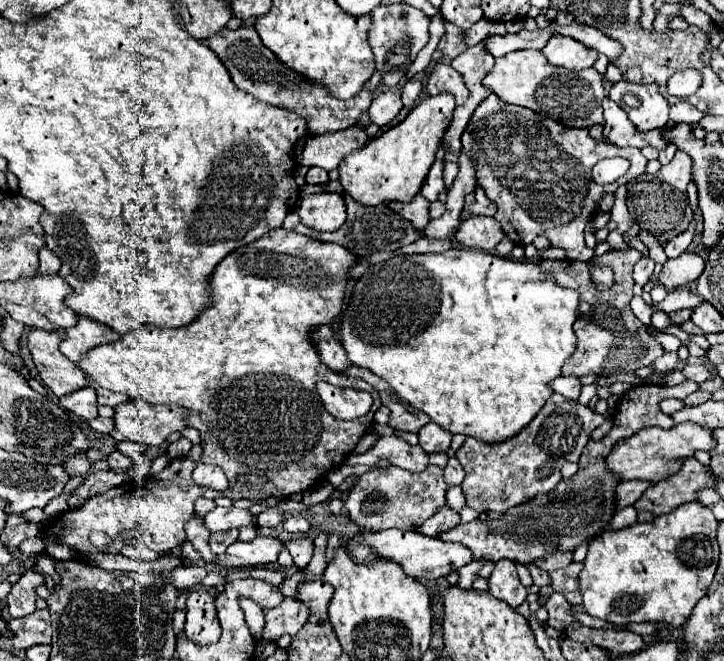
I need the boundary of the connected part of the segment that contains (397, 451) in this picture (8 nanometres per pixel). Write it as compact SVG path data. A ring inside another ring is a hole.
M380 437L378 443L366 451L366 453L360 453L356 455L354 459L348 457L348 463L350 465L356 465L356 463L362 463L362 465L368 465L368 467L374 467L376 461L380 459L386 459L390 461L392 465L396 467L402 467L406 471L412 471L412 473L418 473L418 471L424 471L430 461L428 461L428 453L422 451L420 445L408 445L404 439L400 437Z

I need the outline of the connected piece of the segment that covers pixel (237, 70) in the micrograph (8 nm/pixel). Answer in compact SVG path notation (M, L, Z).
M224 27L216 35L208 37L206 45L228 67L228 73L238 89L254 95L258 101L266 101L276 107L282 107L282 109L302 115L308 121L308 131L312 135L342 131L342 129L352 127L358 121L358 117L364 111L368 111L368 107L372 103L372 93L366 89L362 89L354 99L340 101L340 99L334 99L326 91L326 87L314 85L308 79L298 77L288 67L282 67L282 63L278 63L276 55L268 47L264 47L264 43L260 41L260 35L256 33L254 27L240 27L236 31L230 31Z

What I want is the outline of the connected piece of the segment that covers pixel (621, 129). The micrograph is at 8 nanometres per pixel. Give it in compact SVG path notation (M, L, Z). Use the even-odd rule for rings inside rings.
M608 97L602 103L604 107L604 135L608 137L610 143L618 145L618 147L636 147L642 149L646 145L662 151L668 147L668 139L664 139L664 129L656 129L650 133L642 133L634 127L634 123L628 119L628 115Z

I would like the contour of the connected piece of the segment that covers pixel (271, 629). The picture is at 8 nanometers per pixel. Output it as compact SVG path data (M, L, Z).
M286 597L282 605L264 611L264 615L266 615L266 627L262 637L274 641L282 635L296 635L308 621L310 609L302 601Z

